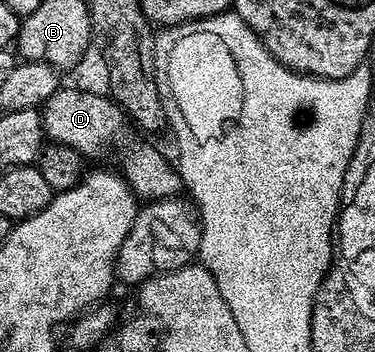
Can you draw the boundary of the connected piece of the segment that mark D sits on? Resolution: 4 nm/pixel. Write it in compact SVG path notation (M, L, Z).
M68 87L57 89L55 95L51 95L51 99L46 101L43 106L44 136L50 142L75 147L75 151L79 151L81 156L86 159L103 156L112 147L113 140L117 140L117 157L121 160L121 166L119 166L120 172L138 198L151 202L162 201L165 197L178 196L182 192L183 186L181 174L175 168L174 162L170 158L168 161L155 146L148 145L147 142L140 141L137 137L125 137L127 118L121 106L116 101L110 99L108 96L105 97L100 97L97 93L88 93L85 89L68 89Z

